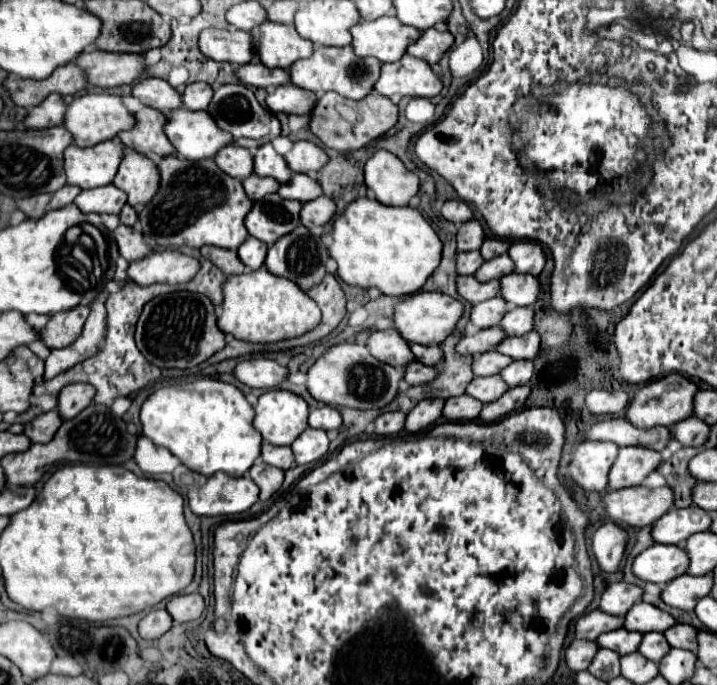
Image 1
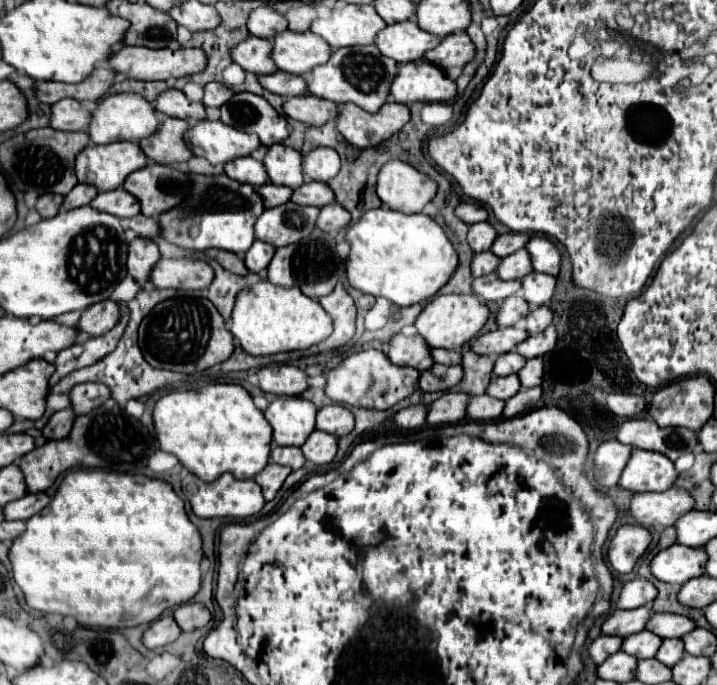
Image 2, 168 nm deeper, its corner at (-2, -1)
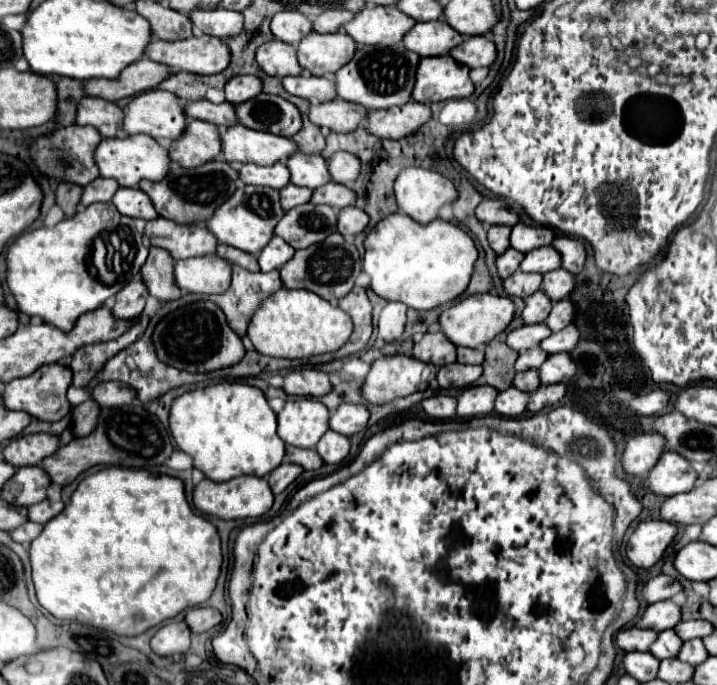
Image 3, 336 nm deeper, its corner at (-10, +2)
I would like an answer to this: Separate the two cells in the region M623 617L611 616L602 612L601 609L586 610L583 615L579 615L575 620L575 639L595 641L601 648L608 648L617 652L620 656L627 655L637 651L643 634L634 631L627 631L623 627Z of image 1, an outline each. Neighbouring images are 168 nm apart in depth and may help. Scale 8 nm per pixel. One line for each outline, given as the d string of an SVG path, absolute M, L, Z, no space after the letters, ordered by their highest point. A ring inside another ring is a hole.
M601 609L586 610L575 620L575 639L595 641L600 634L623 627L623 617L611 616Z
M617 628L610 632L600 634L595 640L601 648L608 648L617 652L620 656L637 651L643 634L634 631L627 631L625 628Z

